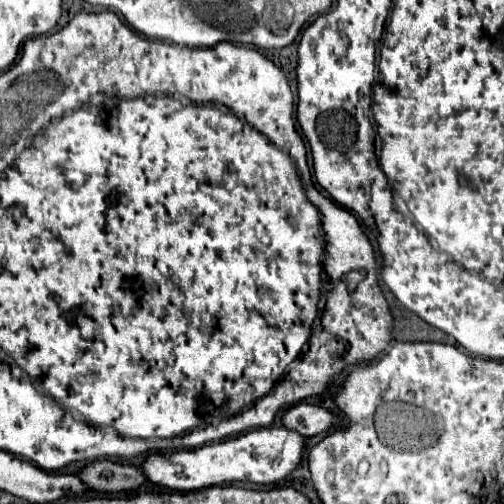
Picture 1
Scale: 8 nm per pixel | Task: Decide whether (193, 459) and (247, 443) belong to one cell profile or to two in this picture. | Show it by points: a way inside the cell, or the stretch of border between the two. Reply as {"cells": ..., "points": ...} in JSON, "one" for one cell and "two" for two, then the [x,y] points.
{"cells":"one","points":[[204,456],[221,450]]}

